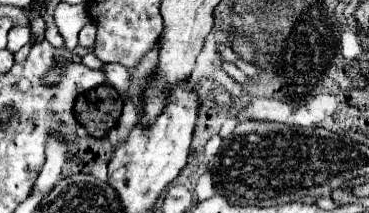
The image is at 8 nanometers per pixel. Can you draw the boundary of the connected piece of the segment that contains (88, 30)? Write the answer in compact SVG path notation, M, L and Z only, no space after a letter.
M89 23L89 25L85 25L81 31L79 31L79 45L81 47L93 47L93 43L95 43L95 31L97 31L97 27L93 25L93 23Z

